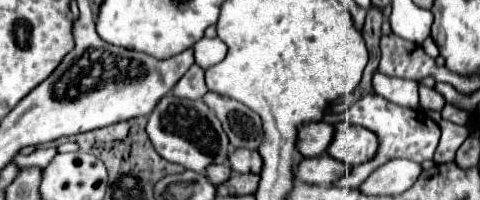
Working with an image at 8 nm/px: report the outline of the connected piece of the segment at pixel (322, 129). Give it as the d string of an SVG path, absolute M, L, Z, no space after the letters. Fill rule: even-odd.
M306 122L298 128L298 152L302 156L314 158L326 152L334 138L334 126L326 122Z

